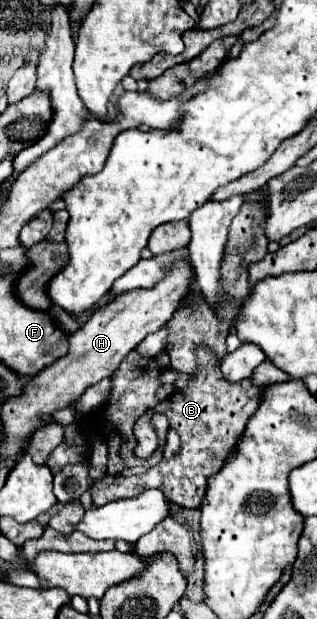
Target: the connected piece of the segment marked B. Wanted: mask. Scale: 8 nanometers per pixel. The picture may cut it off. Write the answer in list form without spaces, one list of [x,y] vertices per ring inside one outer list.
[[[198,350],[198,374],[190,378],[184,390],[174,390],[166,400],[158,402],[154,408],[168,416],[170,428],[180,436],[180,450],[172,460],[162,460],[142,476],[104,476],[94,482],[90,494],[94,506],[104,506],[118,498],[134,498],[144,490],[160,488],[166,498],[182,508],[198,508],[208,486],[208,478],[216,474],[224,462],[234,454],[238,440],[244,434],[248,418],[258,410],[262,400],[262,386],[254,386],[250,378],[242,382],[226,382],[222,378],[220,366],[214,366],[214,354],[210,350]]]

